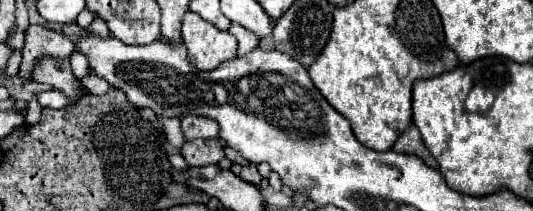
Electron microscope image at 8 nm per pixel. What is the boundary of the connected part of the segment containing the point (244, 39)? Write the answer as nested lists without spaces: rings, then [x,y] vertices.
[[[231,23],[229,33],[235,35],[237,41],[239,41],[239,51],[237,51],[239,55],[247,55],[249,51],[253,51],[253,49],[259,45],[259,39],[255,39],[255,35],[251,35],[251,31],[243,29],[243,27],[237,25],[237,23]]]

